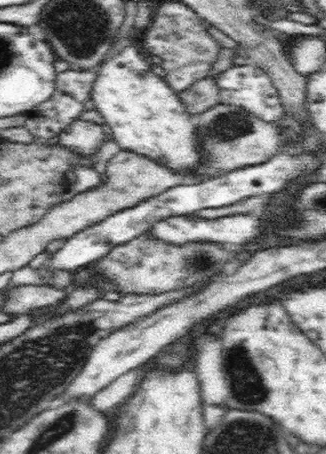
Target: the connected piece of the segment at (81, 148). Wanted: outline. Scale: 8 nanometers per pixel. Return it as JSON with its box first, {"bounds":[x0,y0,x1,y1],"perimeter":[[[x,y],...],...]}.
{"bounds":[57,119,110,159],"perimeter":[[[75,119],[57,136],[57,145],[81,159],[93,159],[110,137],[105,126],[85,119]]]}

